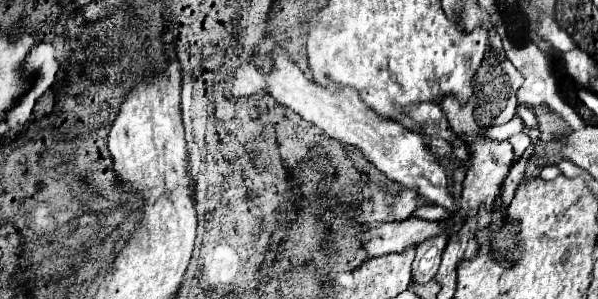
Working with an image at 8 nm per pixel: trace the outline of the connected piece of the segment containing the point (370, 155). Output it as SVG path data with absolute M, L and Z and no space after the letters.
M279 47L271 53L271 67L263 69L263 65L255 61L243 63L235 71L235 81L231 87L233 97L249 97L265 93L273 97L277 103L289 107L293 113L303 117L305 121L317 125L325 131L325 135L341 141L347 147L357 147L363 153L363 159L373 163L381 173L385 173L391 181L417 189L421 197L425 197L429 203L441 205L447 211L457 211L459 203L451 197L449 191L449 179L445 169L437 163L433 153L425 147L419 133L401 127L397 121L389 121L385 117L379 117L373 113L359 97L355 89L341 87L333 81L329 81L327 87L311 81L305 77L305 73L295 65L295 61L289 57L289 53Z

